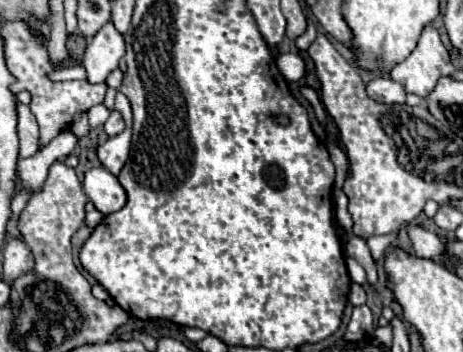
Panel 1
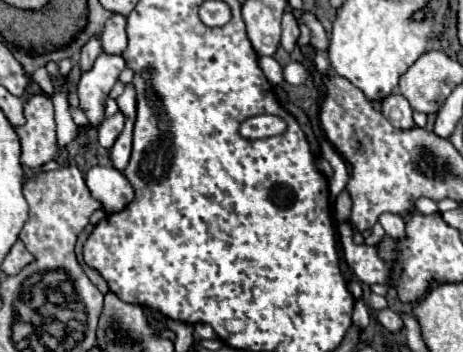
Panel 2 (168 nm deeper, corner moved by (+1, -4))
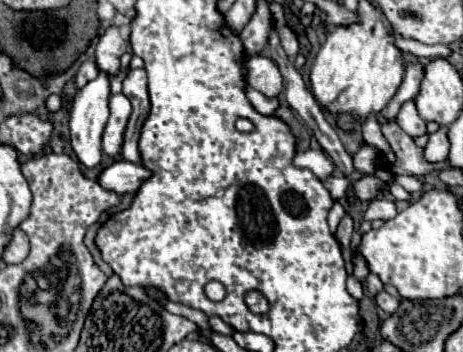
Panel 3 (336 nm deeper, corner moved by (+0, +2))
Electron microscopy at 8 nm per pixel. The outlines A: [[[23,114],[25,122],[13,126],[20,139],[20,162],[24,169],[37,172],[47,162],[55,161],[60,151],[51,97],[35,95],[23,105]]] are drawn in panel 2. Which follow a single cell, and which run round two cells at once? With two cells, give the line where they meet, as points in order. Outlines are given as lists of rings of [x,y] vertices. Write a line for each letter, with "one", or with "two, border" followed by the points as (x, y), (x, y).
A: one

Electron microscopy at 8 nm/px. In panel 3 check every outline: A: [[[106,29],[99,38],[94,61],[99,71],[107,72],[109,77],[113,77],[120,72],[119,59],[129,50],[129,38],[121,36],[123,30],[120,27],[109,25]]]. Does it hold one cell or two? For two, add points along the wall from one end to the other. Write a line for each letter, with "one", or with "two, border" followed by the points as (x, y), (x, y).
A: one

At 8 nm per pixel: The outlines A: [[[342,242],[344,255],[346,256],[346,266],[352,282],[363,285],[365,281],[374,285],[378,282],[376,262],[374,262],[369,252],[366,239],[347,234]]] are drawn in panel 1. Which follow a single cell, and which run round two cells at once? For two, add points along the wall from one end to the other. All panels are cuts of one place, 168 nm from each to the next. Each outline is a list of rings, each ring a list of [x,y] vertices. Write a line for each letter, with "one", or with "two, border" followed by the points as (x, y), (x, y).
A: two, border (346, 257), (352, 257), (364, 269), (365, 280)

